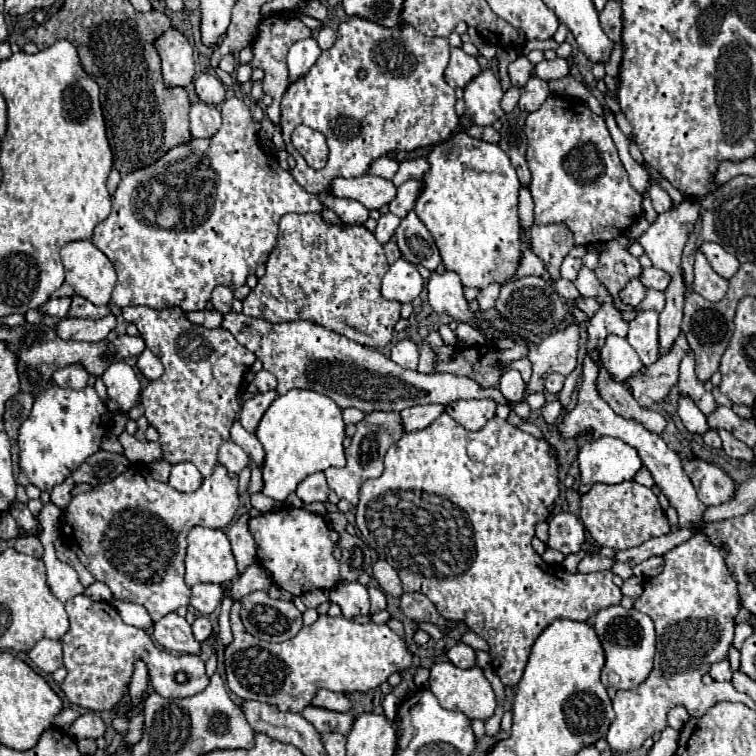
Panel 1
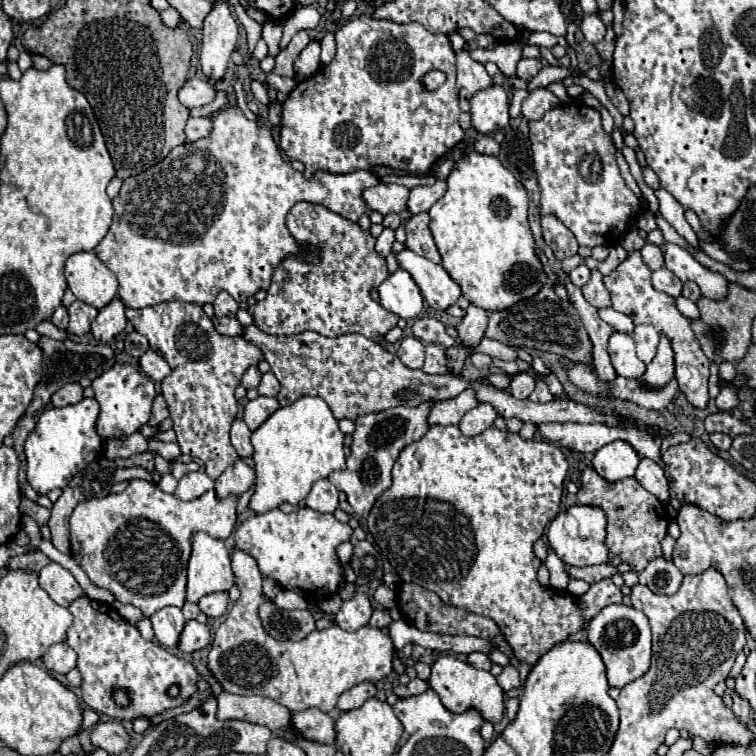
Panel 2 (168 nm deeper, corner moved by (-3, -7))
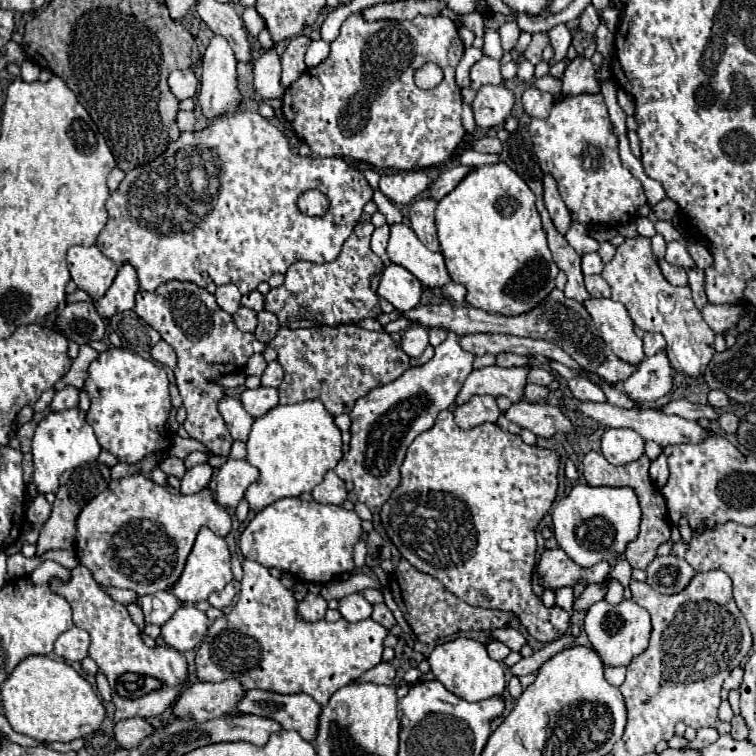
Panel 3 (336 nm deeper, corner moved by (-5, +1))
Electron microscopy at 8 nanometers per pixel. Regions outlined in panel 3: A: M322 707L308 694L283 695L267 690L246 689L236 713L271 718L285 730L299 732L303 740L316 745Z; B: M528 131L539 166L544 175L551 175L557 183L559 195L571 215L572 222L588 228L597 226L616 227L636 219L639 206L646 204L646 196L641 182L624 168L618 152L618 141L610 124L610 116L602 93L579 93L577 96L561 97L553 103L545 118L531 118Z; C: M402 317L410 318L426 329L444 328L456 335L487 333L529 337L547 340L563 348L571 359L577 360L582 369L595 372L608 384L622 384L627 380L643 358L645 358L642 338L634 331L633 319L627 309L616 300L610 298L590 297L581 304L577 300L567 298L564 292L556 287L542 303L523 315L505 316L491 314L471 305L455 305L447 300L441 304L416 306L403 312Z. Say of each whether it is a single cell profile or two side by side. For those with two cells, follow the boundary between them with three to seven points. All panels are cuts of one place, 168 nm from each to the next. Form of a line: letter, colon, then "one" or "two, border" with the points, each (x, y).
A: one
B: one
C: two, border (584, 304), (603, 342), (618, 357), (635, 365)

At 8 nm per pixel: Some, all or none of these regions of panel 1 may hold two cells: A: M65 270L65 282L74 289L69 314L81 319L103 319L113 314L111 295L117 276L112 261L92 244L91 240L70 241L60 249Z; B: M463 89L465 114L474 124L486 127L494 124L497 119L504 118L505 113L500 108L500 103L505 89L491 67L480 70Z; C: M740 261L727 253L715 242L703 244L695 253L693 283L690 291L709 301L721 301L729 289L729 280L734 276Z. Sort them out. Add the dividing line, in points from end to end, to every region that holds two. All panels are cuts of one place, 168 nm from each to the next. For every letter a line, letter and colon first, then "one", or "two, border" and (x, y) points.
A: two, border (75, 295), (83, 296), (96, 305), (111, 305)
B: one
C: two, border (698, 250), (703, 254), (711, 268), (728, 280)

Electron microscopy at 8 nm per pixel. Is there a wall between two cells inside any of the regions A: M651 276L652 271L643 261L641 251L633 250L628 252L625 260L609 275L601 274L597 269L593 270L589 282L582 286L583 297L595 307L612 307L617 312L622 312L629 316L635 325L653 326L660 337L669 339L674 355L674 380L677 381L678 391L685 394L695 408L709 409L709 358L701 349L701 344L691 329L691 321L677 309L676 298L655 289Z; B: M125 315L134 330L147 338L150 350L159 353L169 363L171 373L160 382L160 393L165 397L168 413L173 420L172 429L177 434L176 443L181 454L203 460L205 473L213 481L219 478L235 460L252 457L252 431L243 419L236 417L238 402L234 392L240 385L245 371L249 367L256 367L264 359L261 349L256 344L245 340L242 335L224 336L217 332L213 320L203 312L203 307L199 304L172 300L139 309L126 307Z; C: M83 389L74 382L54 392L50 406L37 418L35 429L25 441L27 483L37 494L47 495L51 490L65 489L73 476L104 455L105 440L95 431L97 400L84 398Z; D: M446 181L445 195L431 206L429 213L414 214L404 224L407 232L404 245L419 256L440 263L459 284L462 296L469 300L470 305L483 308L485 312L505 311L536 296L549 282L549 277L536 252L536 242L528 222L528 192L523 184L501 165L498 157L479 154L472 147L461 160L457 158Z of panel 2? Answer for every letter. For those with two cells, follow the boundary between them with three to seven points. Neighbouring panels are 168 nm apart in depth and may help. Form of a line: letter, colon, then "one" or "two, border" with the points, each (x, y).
A: two, border (604, 275), (601, 278), (601, 282), (609, 294), (611, 306)
B: two, border (235, 416), (229, 424), (229, 441), (240, 457)
C: two, border (83, 396), (79, 401), (70, 405), (63, 407), (50, 406)
D: two, border (429, 213), (429, 228), (441, 258), (440, 262)

